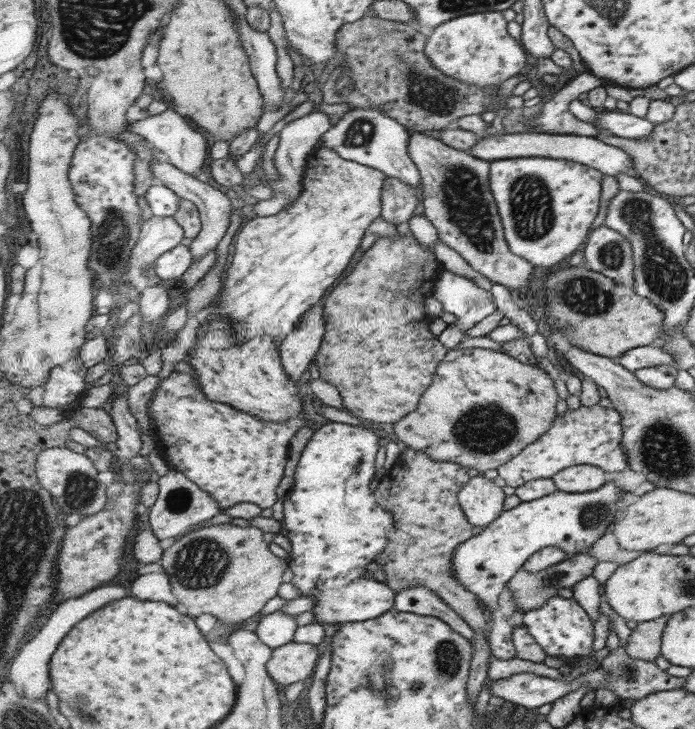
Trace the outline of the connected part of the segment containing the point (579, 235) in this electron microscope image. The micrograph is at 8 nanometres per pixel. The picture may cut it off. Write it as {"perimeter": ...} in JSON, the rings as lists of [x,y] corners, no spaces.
{"perimeter":[[[517,157],[494,160],[491,173],[491,191],[497,199],[497,207],[504,223],[505,237],[513,254],[532,262],[535,266],[553,268],[567,265],[569,256],[575,254],[587,242],[589,228],[593,226],[601,204],[601,180],[603,174],[585,163],[571,159],[551,157]]]}

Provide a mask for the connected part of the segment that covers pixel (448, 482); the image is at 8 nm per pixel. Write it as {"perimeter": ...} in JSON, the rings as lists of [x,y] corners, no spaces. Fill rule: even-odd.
{"perimeter":[[[401,445],[401,448],[399,461],[387,470],[374,491],[380,505],[392,512],[396,524],[394,535],[375,561],[386,572],[385,583],[396,594],[410,586],[426,586],[475,628],[475,654],[468,698],[470,702],[477,702],[490,668],[492,645],[489,645],[490,641],[485,636],[490,625],[480,608],[478,594],[471,592],[454,573],[454,554],[458,546],[473,538],[475,532],[459,500],[460,490],[472,480],[474,472],[459,463],[431,459],[407,445]]]}

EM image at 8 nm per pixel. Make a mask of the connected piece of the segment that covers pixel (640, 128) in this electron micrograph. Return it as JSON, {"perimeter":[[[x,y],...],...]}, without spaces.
{"perimeter":[[[598,109],[598,123],[602,128],[621,138],[645,138],[649,136],[656,125],[654,122],[631,113],[622,113],[619,110],[603,111]]]}

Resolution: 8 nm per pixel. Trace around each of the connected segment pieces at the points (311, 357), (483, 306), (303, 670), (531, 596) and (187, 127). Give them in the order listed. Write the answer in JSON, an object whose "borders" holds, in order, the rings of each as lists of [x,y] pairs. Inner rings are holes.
{"borders":[[[[319,301],[296,326],[296,329],[288,334],[287,337],[281,339],[281,358],[284,363],[285,370],[289,376],[299,382],[303,378],[303,374],[309,370],[309,367],[315,364],[316,357],[321,352],[321,345],[326,335],[325,323],[325,301]]],[[[442,270],[432,296],[442,303],[445,312],[457,316],[457,323],[448,324],[438,336],[441,342],[449,349],[455,349],[457,344],[461,344],[461,342],[469,338],[467,336],[469,328],[473,328],[483,318],[487,318],[493,312],[498,311],[497,306],[494,304],[494,297],[490,291],[479,288],[471,278],[465,278],[465,276],[455,274],[455,272],[451,271]]],[[[293,641],[274,650],[267,670],[279,686],[288,686],[299,681],[308,683],[319,661],[317,645]]],[[[577,554],[541,572],[520,569],[509,582],[516,599],[516,608],[525,614],[541,608],[550,598],[559,594],[559,588],[569,587],[590,577],[599,559],[592,554]]],[[[175,107],[166,109],[158,115],[151,115],[143,121],[135,121],[130,126],[130,131],[140,134],[150,141],[162,158],[171,165],[175,165],[183,173],[191,175],[195,179],[202,178],[201,168],[203,168],[210,150],[207,148],[207,138],[203,132],[197,130],[190,118],[183,116]]]]}

